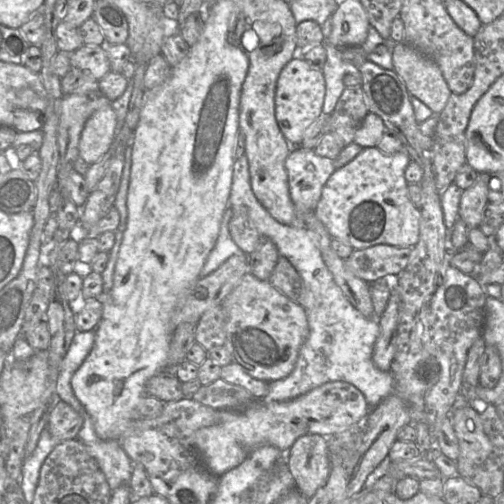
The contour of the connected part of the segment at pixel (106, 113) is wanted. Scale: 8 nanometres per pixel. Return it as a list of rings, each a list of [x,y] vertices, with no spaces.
[[[110,104],[96,110],[81,132],[78,150],[88,165],[96,163],[110,148],[116,135],[117,118]]]

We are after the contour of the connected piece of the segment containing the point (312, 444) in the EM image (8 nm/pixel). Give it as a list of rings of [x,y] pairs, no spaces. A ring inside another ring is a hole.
[[[319,434],[301,436],[286,457],[296,488],[307,499],[311,498],[325,484],[331,471],[326,438]]]

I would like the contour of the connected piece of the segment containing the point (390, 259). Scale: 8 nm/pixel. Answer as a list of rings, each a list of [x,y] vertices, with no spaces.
[[[377,244],[354,250],[344,260],[348,269],[367,283],[380,278],[396,279],[408,265],[412,249],[412,247]]]

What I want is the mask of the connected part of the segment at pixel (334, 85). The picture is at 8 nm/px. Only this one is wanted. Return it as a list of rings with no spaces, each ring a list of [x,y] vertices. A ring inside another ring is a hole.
[[[327,41],[324,44],[327,59],[322,68],[326,83],[322,113],[330,115],[346,87],[343,80],[344,76],[346,74],[361,75],[361,72],[356,65],[343,58],[342,48],[335,47]]]

